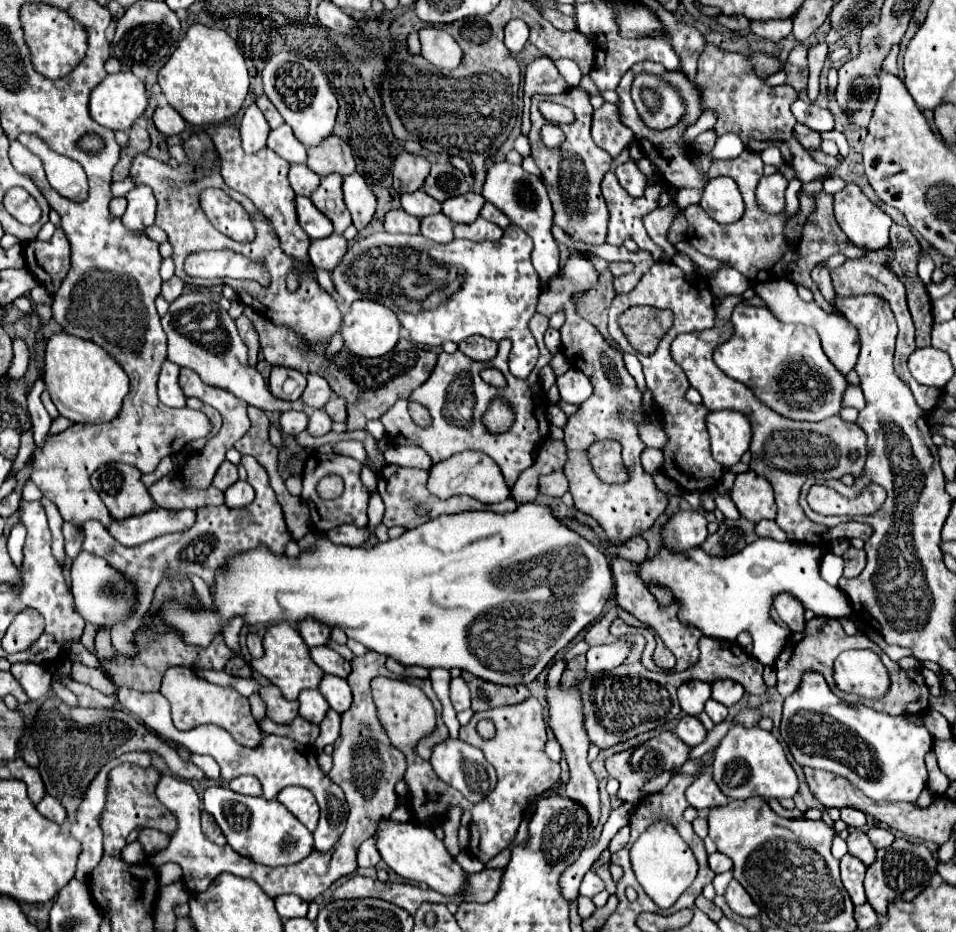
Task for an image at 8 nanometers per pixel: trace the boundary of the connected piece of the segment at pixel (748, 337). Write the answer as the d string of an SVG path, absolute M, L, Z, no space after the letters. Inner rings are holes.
M736 305L732 311L734 335L714 351L714 363L732 379L748 385L756 397L776 413L796 421L822 421L838 415L846 379L836 371L820 347L816 329L782 323L766 307Z

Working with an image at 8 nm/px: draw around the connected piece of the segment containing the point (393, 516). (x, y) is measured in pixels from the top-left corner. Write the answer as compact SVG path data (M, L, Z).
M384 465L378 473L378 493L386 505L386 513L384 513L384 525L386 527L394 527L394 525L402 525L406 529L418 527L442 513L460 513L460 511L476 511L476 509L486 509L486 511L496 511L496 513L506 513L506 511L514 511L518 505L514 499L506 499L502 503L496 505L484 505L468 495L454 495L446 501L438 499L436 495L432 495L426 489L426 475L430 471L428 469L418 469L418 467L398 467L398 465Z

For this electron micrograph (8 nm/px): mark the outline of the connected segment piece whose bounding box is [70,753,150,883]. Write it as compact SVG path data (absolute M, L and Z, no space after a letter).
M124 753L124 757L118 757L116 761L104 765L104 769L100 769L100 773L94 777L92 781L92 787L88 787L88 793L84 795L84 801L80 805L80 813L76 815L76 825L70 827L70 833L76 841L80 841L82 845L82 851L80 851L80 857L78 857L78 865L76 865L76 879L80 881L88 881L88 873L98 865L100 857L102 857L102 827L100 827L100 819L102 819L102 811L104 811L104 805L106 805L106 795L108 795L108 773L120 765L120 763L134 763L134 765L140 765L140 767L150 767L150 755L148 753Z

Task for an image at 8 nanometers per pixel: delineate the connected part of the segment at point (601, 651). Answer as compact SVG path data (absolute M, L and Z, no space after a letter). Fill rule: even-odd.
M616 641L612 645L602 645L602 647L590 647L588 651L588 673L596 671L608 671L620 665L628 655L628 645L622 641Z

